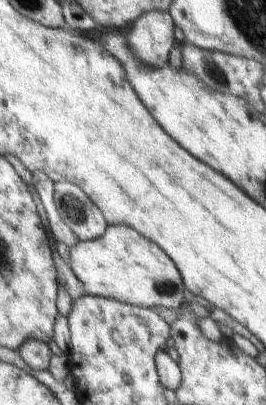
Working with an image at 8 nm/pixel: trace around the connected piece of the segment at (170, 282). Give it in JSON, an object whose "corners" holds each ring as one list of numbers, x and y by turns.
{"corners":[[109,225,102,238,80,241,70,249,70,264,82,282,86,294,122,301,129,305,152,308,178,308,190,295,181,270,157,242,133,226]]}

